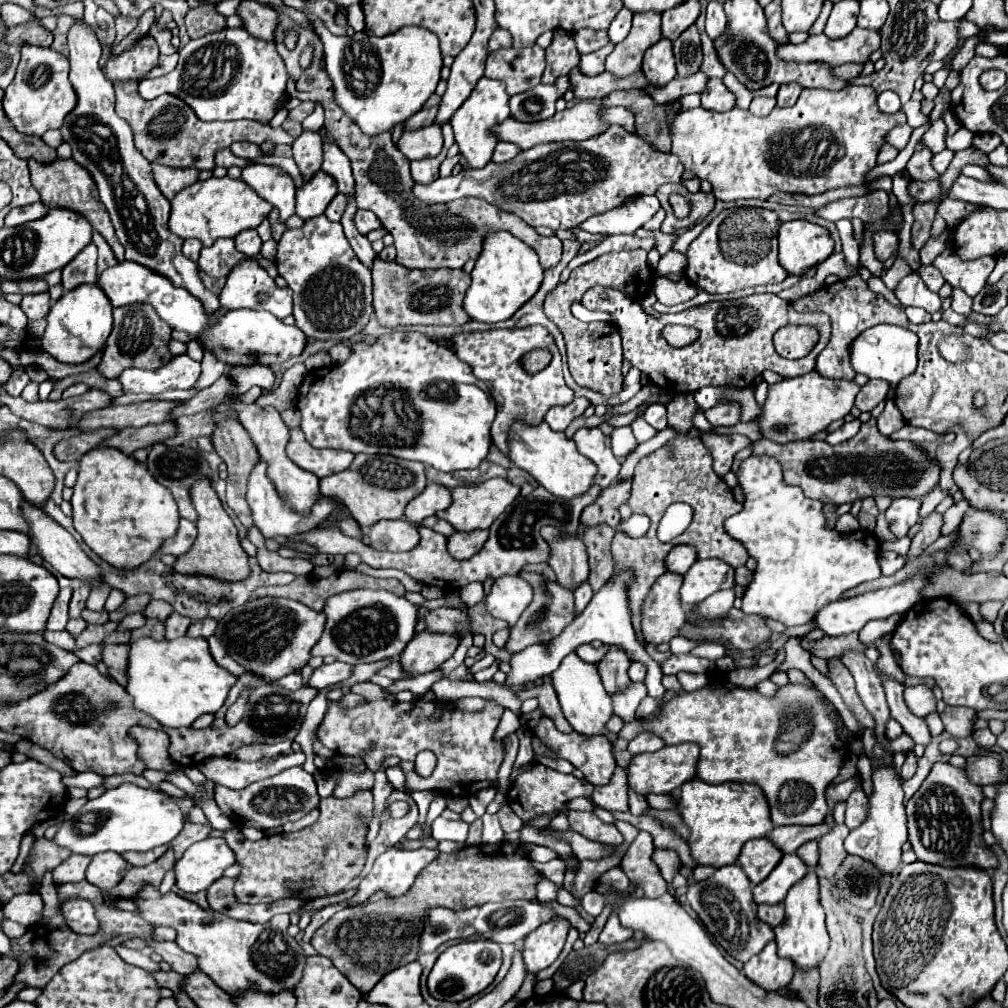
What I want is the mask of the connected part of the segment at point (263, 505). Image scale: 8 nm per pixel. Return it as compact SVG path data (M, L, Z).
M263 461L257 463L257 467L253 467L251 475L249 475L249 483L247 483L247 503L251 507L251 515L253 515L253 523L259 527L259 531L263 533L263 537L289 537L289 535L295 535L295 533L303 533L303 531L309 531L309 529L315 529L321 519L325 519L331 511L333 511L333 505L329 499L321 499L313 509L311 509L311 515L299 515L295 511L291 511L283 501L281 497L277 495L273 483L267 479L265 475L265 469L267 465Z

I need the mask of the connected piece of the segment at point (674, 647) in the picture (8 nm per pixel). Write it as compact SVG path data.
M675 637L669 645L671 645L671 653L677 653L679 655L679 653L689 653L697 643L695 641L689 641L689 639L685 641L683 637Z

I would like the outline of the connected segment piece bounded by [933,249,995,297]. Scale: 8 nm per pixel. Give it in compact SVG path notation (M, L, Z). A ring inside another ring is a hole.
M945 249L933 261L933 267L937 267L941 271L941 275L945 277L947 283L965 291L969 297L975 297L983 289L989 273L993 271L995 259L981 257L981 259L973 259L973 261L961 261L961 259L957 259L953 249Z

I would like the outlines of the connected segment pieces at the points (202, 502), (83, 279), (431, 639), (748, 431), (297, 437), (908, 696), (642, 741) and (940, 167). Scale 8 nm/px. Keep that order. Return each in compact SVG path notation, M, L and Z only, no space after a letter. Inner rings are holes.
M199 479L197 483L193 483L191 487L191 501L193 507L199 515L197 519L197 529L199 535L193 543L193 549L189 549L185 555L179 555L173 569L179 573L201 573L201 575L213 575L217 579L225 579L225 581L239 581L245 579L249 575L249 561L247 561L247 553L243 551L239 537L237 537L237 527L233 523L233 519L227 515L227 511L223 509L223 503L219 501L211 479Z
M89 243L69 265L63 269L63 287L65 291L75 289L81 283L95 283L97 281L97 247Z
M429 631L417 633L405 651L399 655L401 667L405 667L407 677L423 675L435 671L445 663L457 649L459 641L451 635L431 635Z
M739 421L737 425L733 427L715 427L715 433L743 433L745 437L749 437L751 441L757 441L761 439L761 433L759 433L759 425L757 423L743 423Z
M299 427L291 429L291 439L287 443L287 455L289 459L299 465L305 471L315 473L317 477L327 477L333 473L343 471L351 465L353 453L349 451L337 451L337 449L313 449L303 431Z
M927 685L905 687L905 703L909 711L915 713L917 717L925 717L931 711L935 711L935 697Z
M641 733L637 735L633 741L629 741L629 753L631 755L639 755L639 753L647 753L647 751L659 751L665 743L653 735L653 733Z
M943 149L941 153L933 155L933 169L935 169L937 173L943 173L943 171L949 167L951 159L953 159L953 151L949 151L949 149Z

